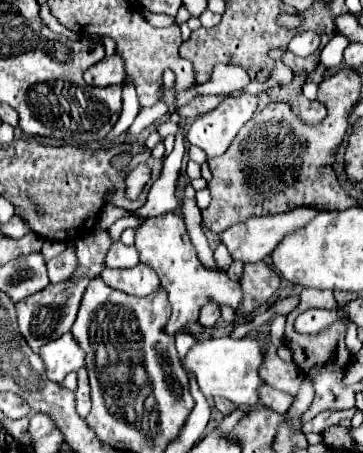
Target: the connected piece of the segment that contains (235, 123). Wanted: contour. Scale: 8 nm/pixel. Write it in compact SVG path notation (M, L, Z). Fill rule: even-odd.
M242 92L240 96L228 96L214 110L196 118L186 134L190 144L196 144L206 152L208 158L224 154L238 130L252 118L258 108L254 94Z

